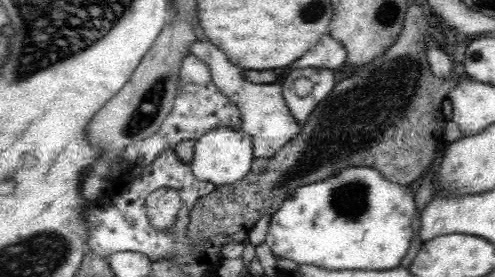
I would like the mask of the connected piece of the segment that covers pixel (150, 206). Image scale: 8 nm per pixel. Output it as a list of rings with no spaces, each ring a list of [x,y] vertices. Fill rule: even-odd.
[[[158,188],[146,198],[146,216],[156,232],[168,232],[182,208],[180,192],[174,188]]]

